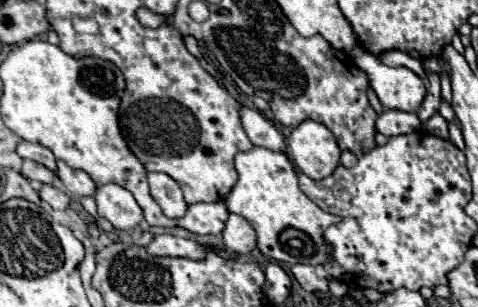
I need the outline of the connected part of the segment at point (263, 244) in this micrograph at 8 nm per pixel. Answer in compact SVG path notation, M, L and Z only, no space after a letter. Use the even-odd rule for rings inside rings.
M251 147L235 155L235 169L239 173L237 183L225 195L223 203L229 213L245 217L257 233L257 247L267 259L279 263L307 263L321 265L327 255L327 243L323 243L323 231L331 223L339 223L337 215L331 215L317 207L301 189L293 161L285 153L275 153L265 147Z

